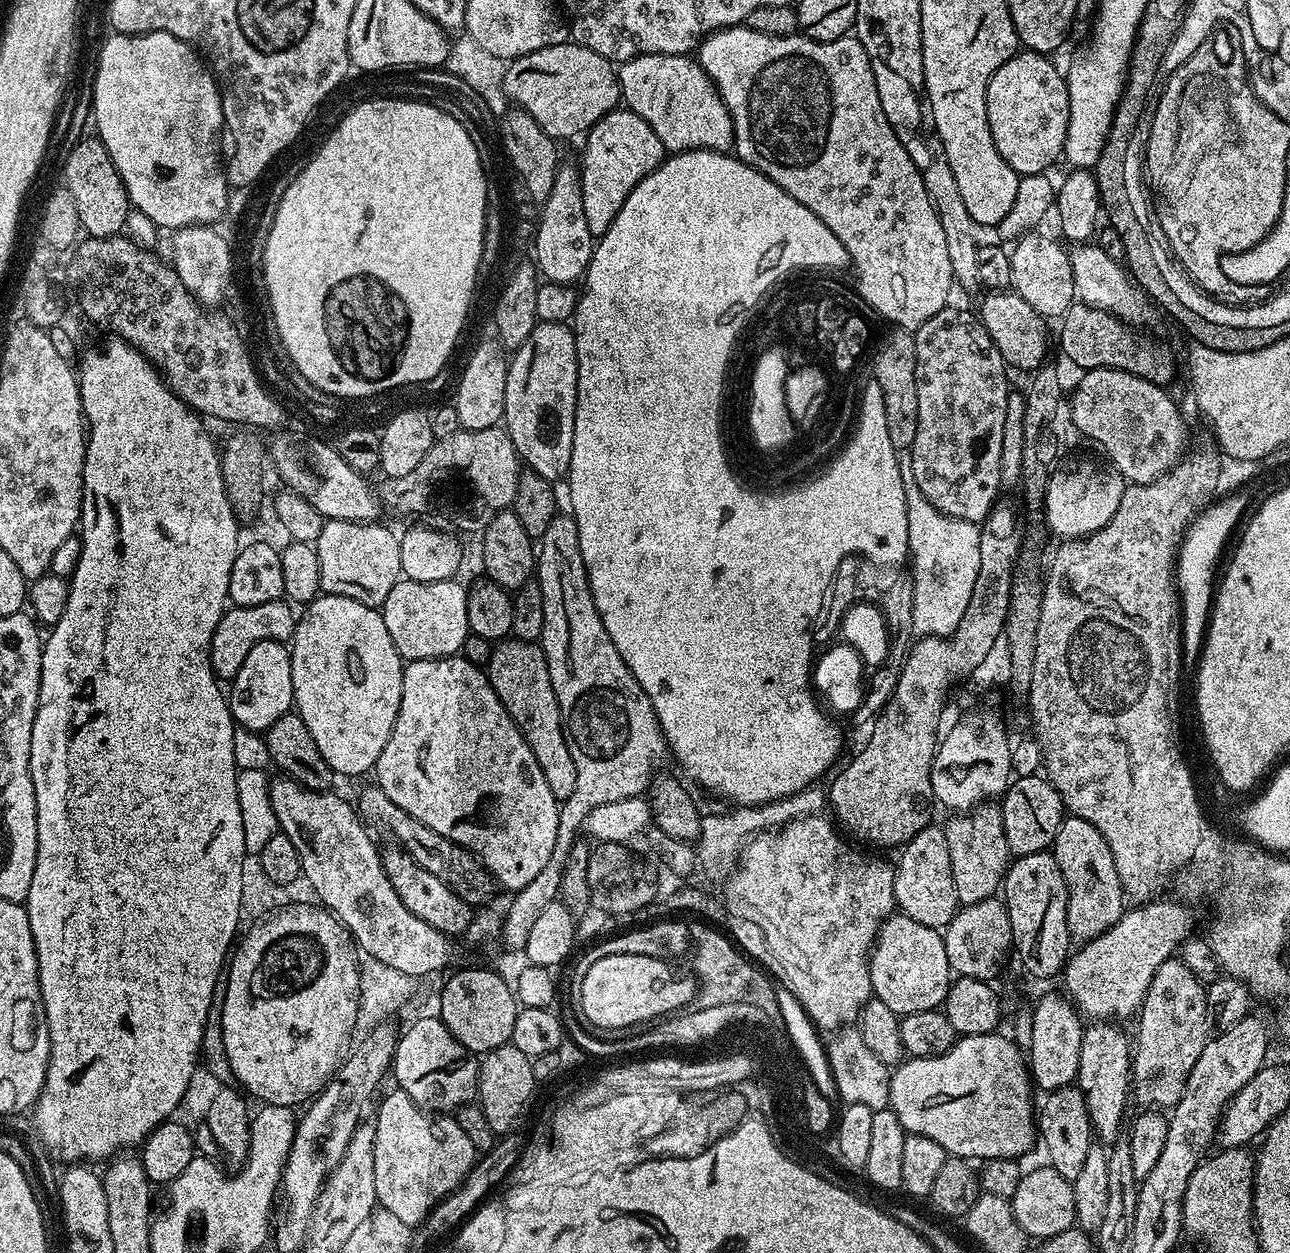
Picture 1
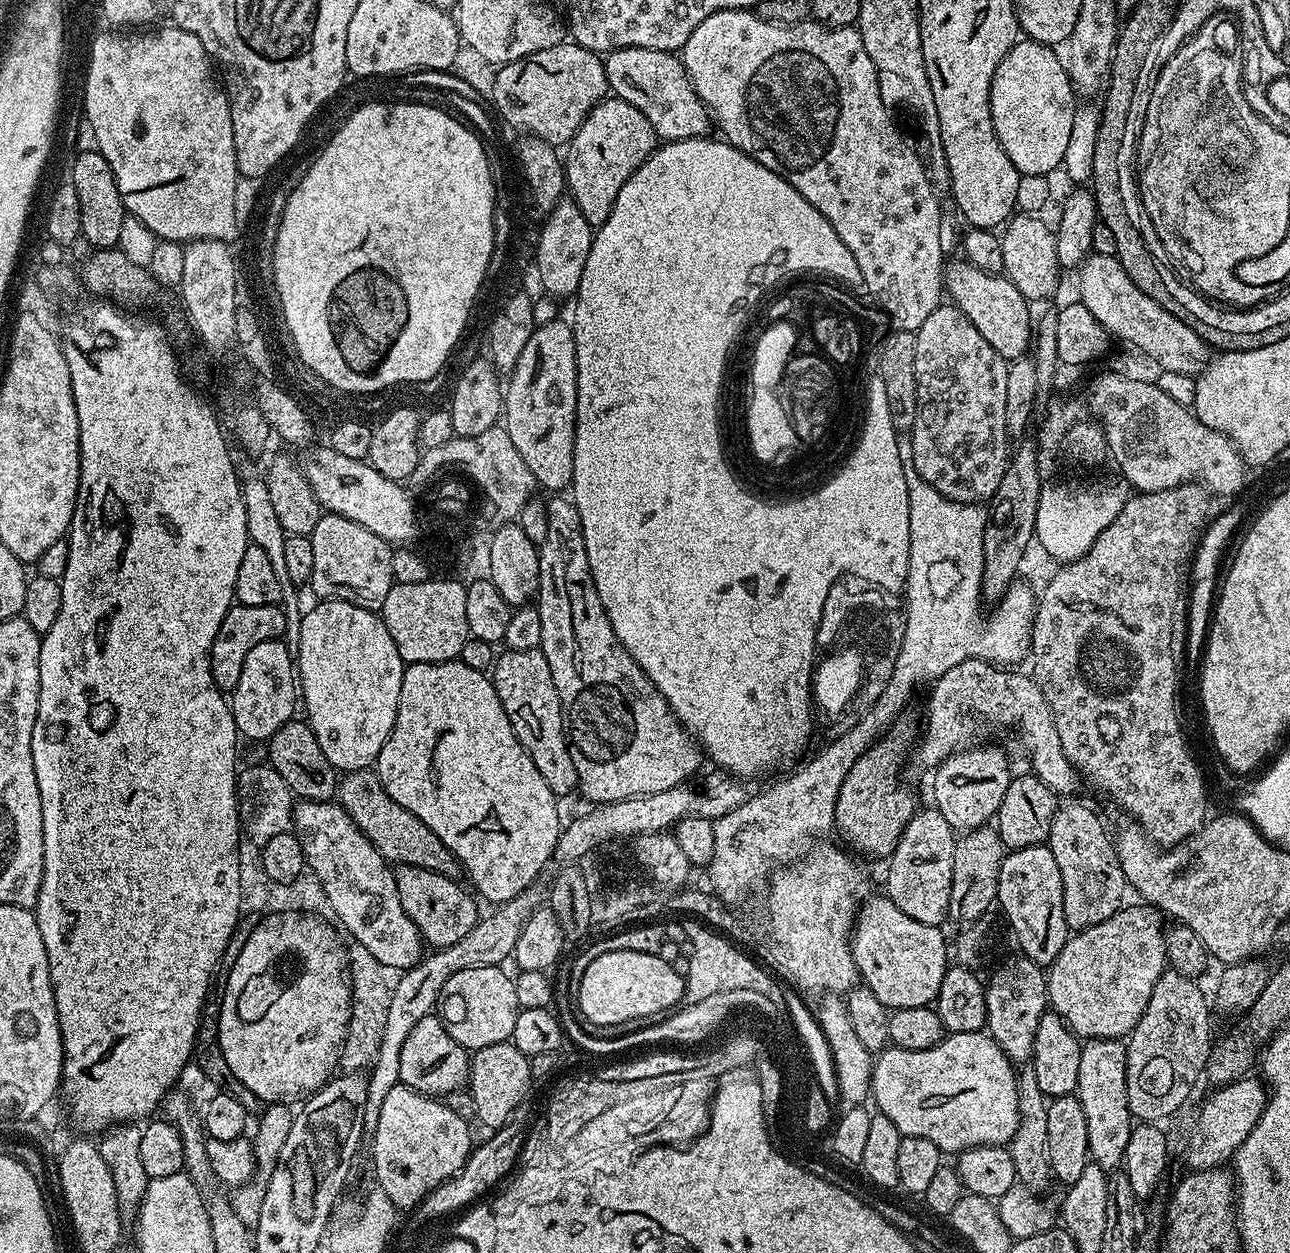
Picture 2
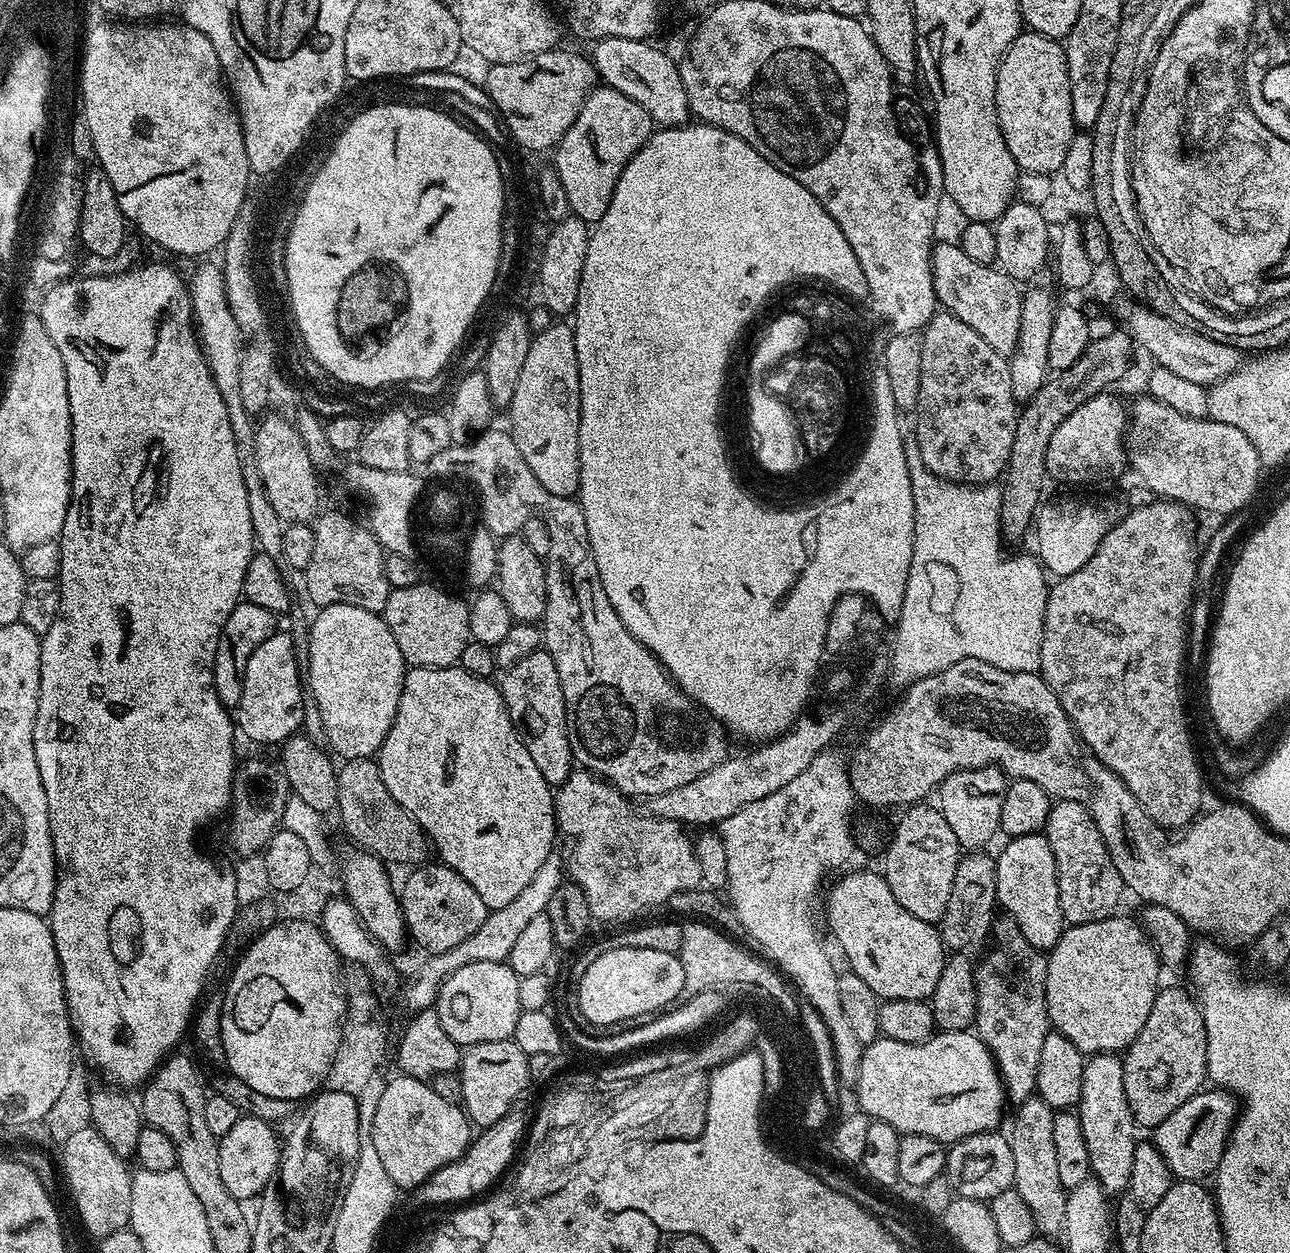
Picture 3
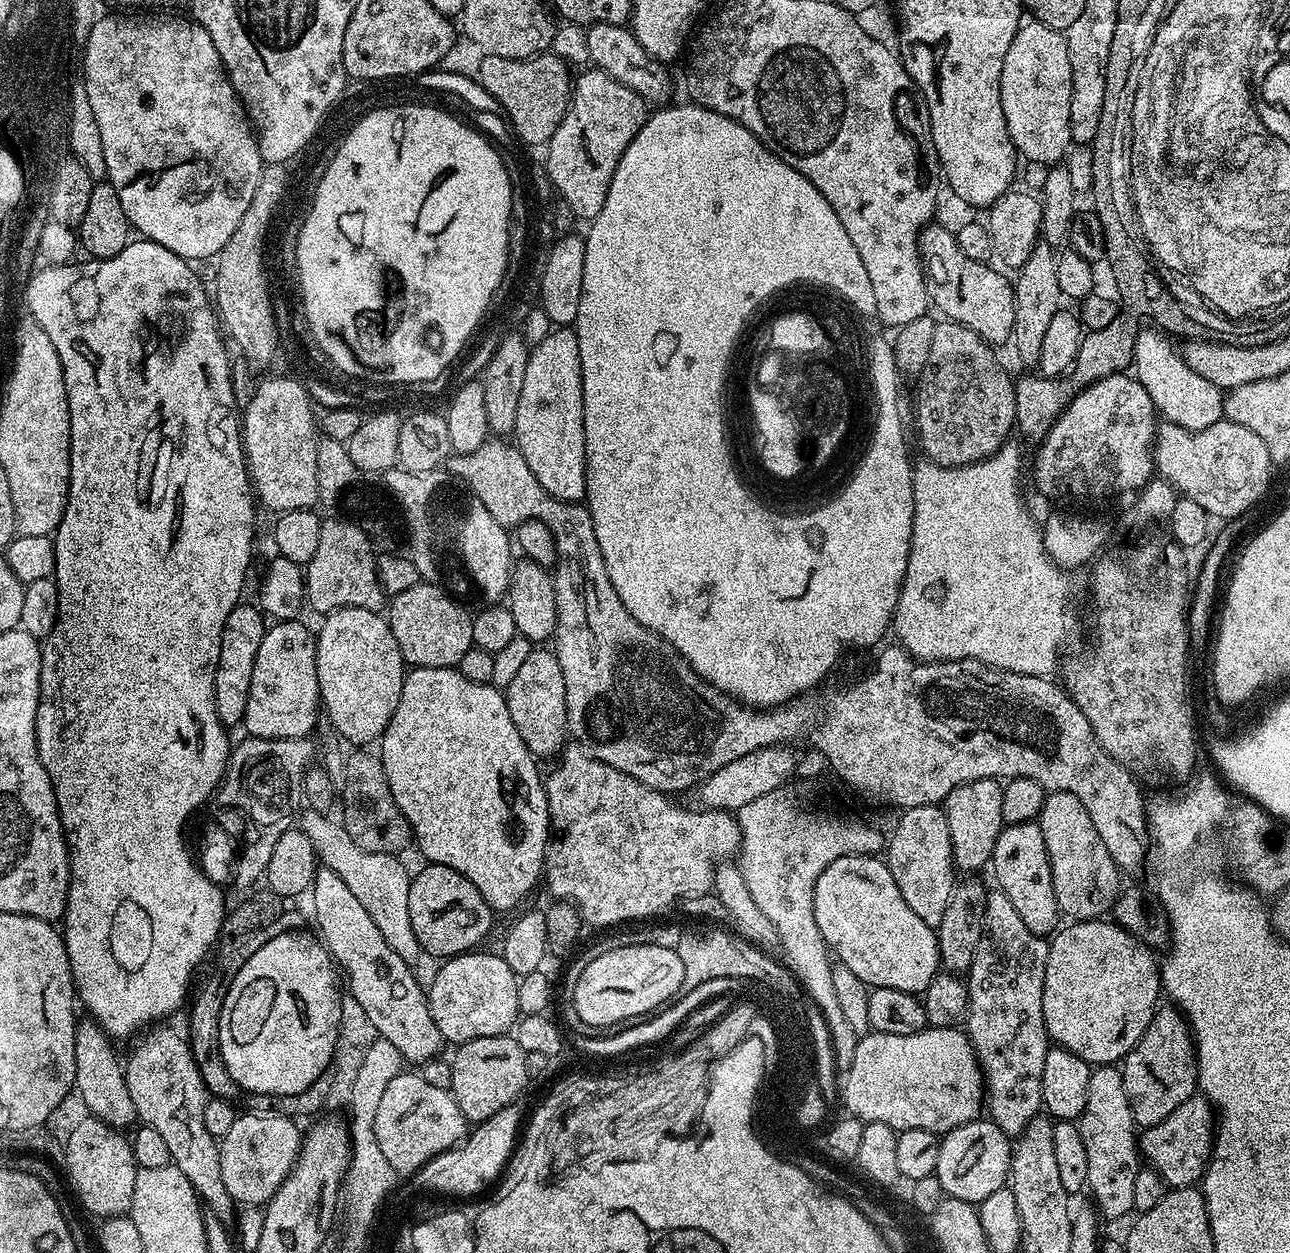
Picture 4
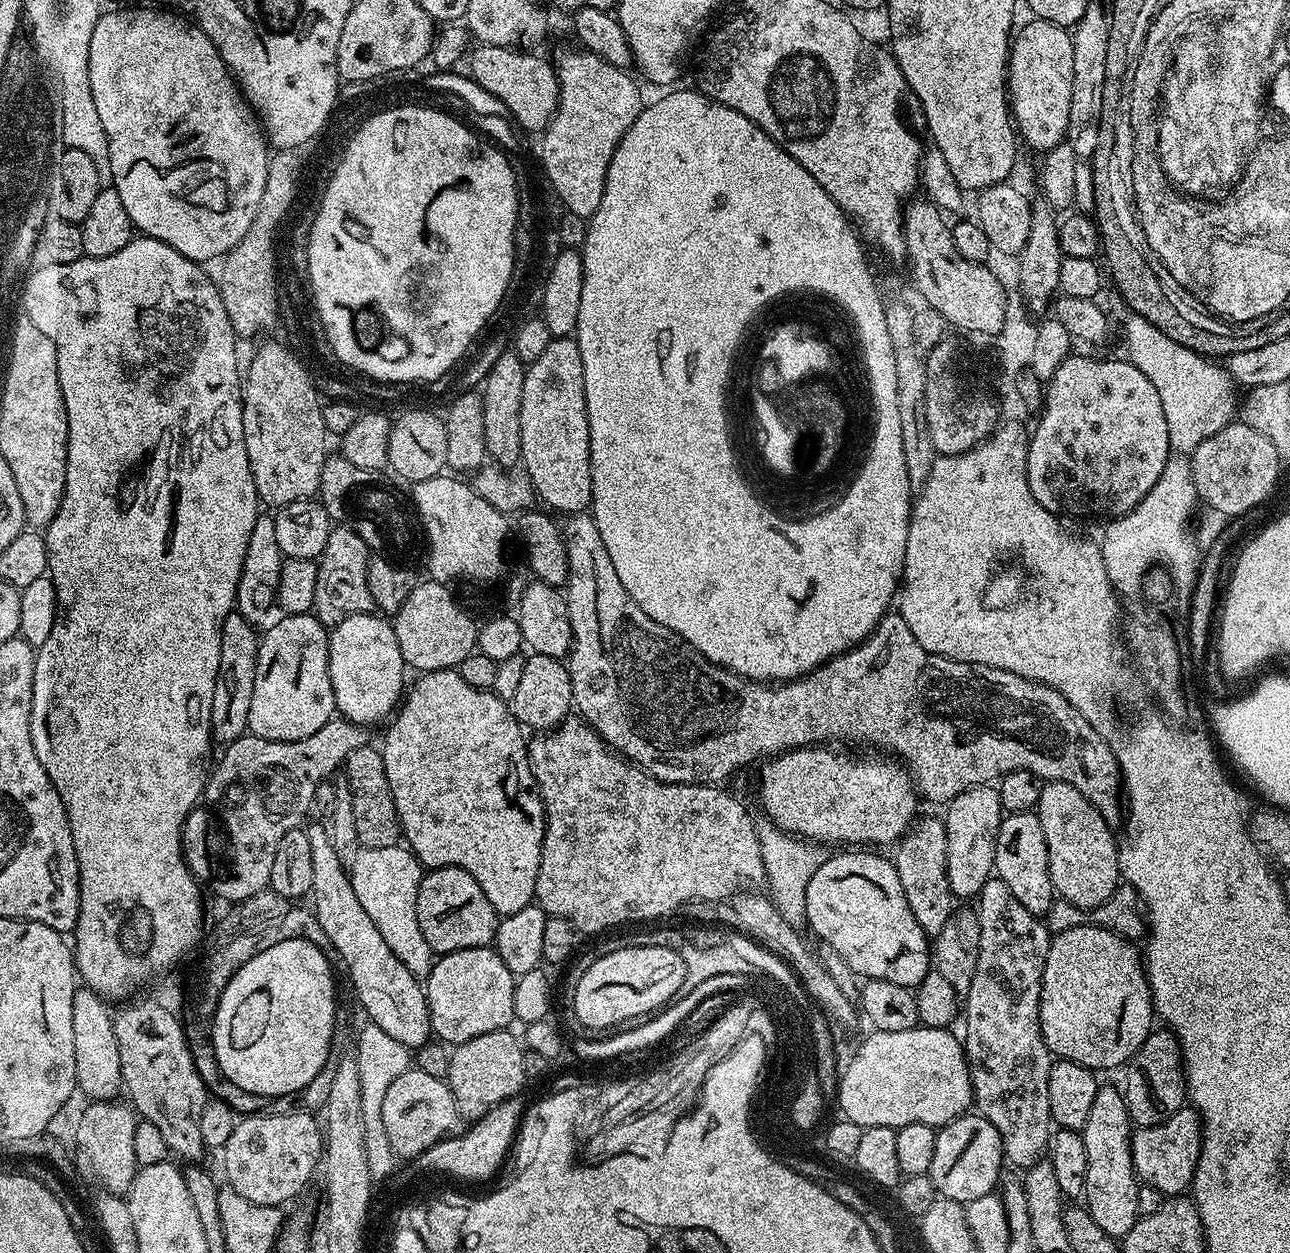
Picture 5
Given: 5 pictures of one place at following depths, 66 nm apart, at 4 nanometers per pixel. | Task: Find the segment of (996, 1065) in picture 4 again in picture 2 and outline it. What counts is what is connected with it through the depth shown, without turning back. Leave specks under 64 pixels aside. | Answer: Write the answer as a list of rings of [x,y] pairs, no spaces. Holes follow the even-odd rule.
[[[1015,954],[1009,960],[1004,960],[992,972],[992,977],[987,977],[984,993],[986,994],[986,1031],[994,1042],[1012,1061],[1013,1065],[1027,1065],[1032,1059],[1034,1034],[1038,1030],[1038,1022],[1042,1022],[1044,1013],[1049,1007],[1048,1002],[1048,977],[1045,969],[1030,958],[1022,954]]]

